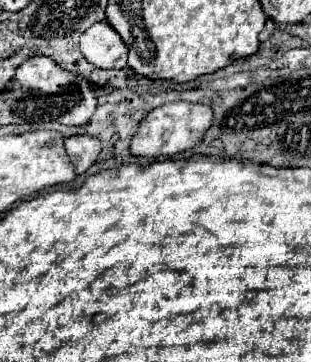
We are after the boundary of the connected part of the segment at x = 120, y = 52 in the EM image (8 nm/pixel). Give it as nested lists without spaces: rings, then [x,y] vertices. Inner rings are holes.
[[[100,21],[82,33],[80,49],[82,55],[98,69],[126,67],[128,47],[106,21]]]

